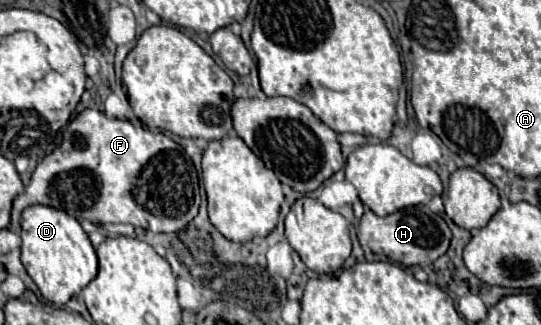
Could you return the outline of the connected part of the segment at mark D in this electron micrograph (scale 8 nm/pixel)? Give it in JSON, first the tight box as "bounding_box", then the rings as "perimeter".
{"bounding_box":[22,205,98,305],"perimeter":[[[30,205],[22,211],[22,263],[48,303],[64,305],[98,273],[98,257],[80,223],[62,209]]]}

